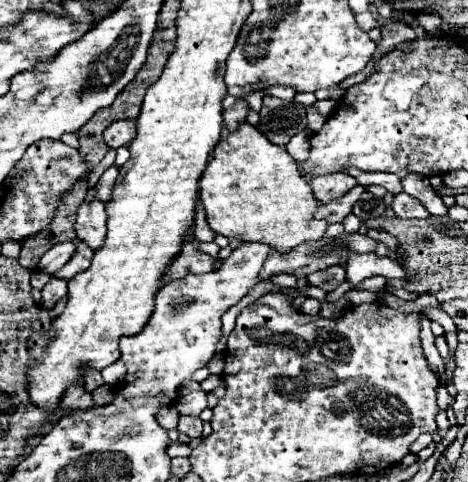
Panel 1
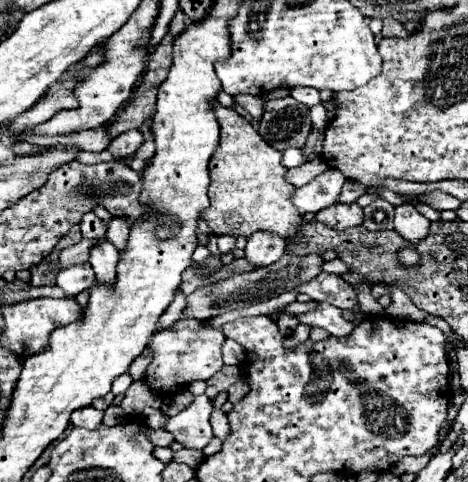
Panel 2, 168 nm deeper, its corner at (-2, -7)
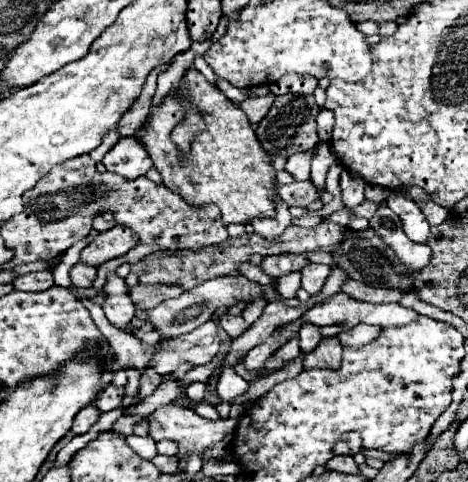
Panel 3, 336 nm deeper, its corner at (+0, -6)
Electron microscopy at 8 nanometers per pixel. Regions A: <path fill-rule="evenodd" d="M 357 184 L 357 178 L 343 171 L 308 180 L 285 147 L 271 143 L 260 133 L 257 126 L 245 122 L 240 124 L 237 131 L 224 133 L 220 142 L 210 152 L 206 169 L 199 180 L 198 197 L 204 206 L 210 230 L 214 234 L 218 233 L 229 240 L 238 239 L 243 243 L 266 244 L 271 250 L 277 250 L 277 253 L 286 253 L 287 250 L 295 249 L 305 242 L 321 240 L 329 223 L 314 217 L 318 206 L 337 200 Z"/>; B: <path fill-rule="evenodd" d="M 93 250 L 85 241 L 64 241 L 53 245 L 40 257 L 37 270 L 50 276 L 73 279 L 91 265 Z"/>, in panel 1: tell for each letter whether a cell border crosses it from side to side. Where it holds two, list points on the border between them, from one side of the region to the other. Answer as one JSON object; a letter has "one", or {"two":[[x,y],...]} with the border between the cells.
{"A":{"two":[[309,180],[309,186],[313,195],[321,203]]},"B":{"two":[[76,241],[73,254],[54,275]]}}

